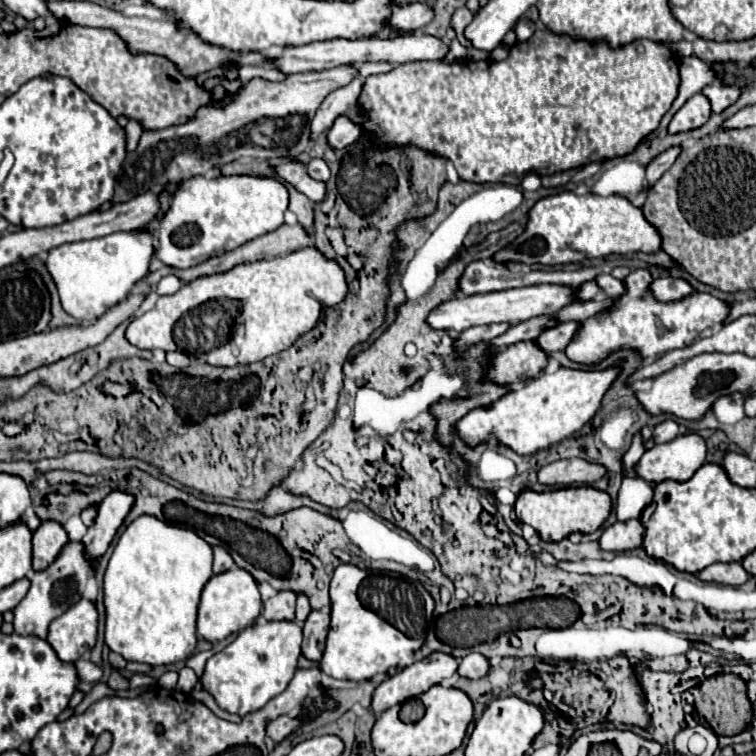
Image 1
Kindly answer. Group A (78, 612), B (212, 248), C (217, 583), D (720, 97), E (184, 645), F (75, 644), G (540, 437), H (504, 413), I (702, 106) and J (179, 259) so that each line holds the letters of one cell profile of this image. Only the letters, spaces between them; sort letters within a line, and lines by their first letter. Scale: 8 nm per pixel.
A F
B J
C
D
E
G H
I

